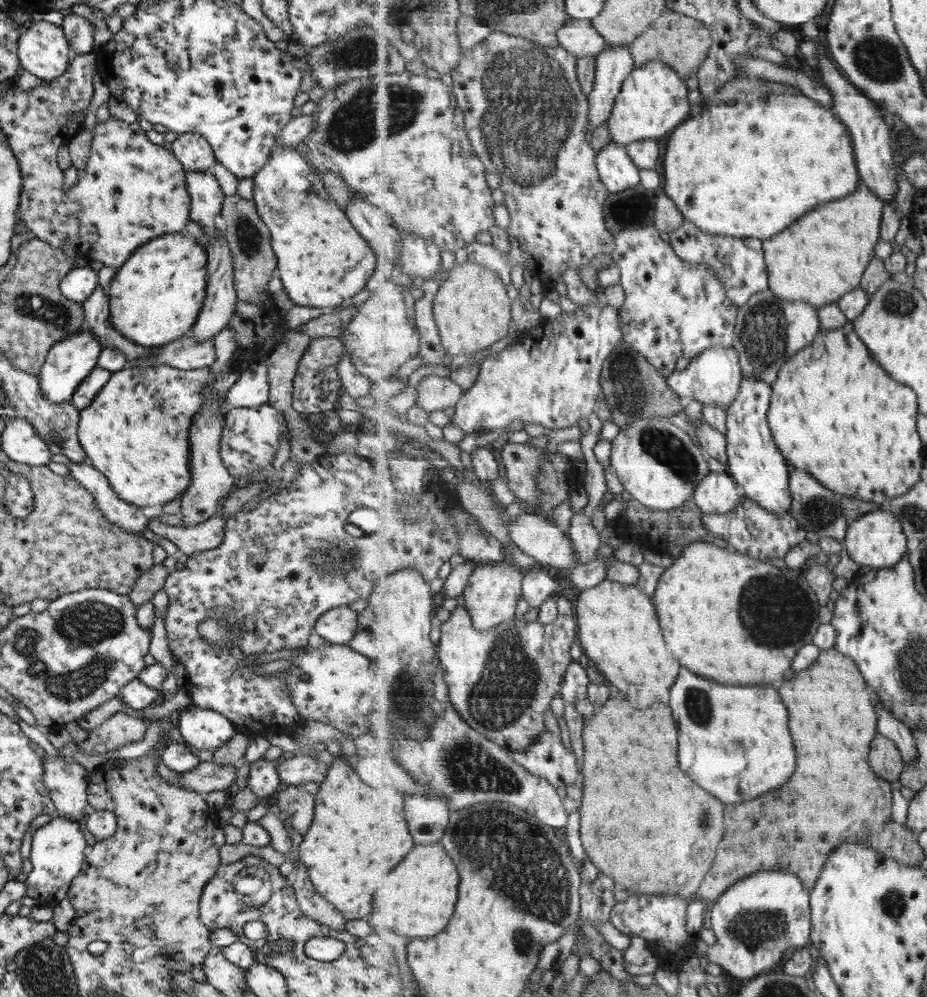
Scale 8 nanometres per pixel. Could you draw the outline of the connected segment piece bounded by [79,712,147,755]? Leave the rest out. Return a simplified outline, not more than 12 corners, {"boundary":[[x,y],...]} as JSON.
{"boundary":[[116,712],[79,742],[88,755],[143,739],[147,724]]}

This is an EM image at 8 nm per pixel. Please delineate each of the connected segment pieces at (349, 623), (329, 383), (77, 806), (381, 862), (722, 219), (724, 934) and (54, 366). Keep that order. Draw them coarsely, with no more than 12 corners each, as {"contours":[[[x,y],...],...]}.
{"contours":[[[357,607],[321,613],[312,630],[329,645],[348,645]],[[341,337],[309,339],[292,380],[303,416],[334,410]],[[42,760],[55,816],[78,821],[87,775],[72,760]],[[335,758],[298,845],[347,920],[413,850],[405,794]],[[813,98],[703,108],[664,193],[703,232],[773,238],[857,190]],[[757,871],[712,904],[697,954],[750,981],[811,944],[811,890]],[[86,326],[54,342],[36,374],[42,397],[69,400],[101,349]]]}

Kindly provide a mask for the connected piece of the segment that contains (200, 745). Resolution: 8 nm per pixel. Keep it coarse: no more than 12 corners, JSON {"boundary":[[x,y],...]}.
{"boundary":[[189,706],[175,734],[193,751],[216,749],[237,731],[219,712]]}

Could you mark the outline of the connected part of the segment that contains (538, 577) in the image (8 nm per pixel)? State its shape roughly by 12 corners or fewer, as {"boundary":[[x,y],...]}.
{"boundary":[[533,566],[524,576],[523,599],[540,606],[558,594],[559,584]]}

